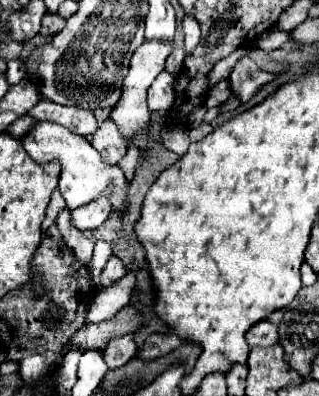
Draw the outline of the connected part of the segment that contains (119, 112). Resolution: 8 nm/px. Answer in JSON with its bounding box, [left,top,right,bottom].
[110,42,172,144]

